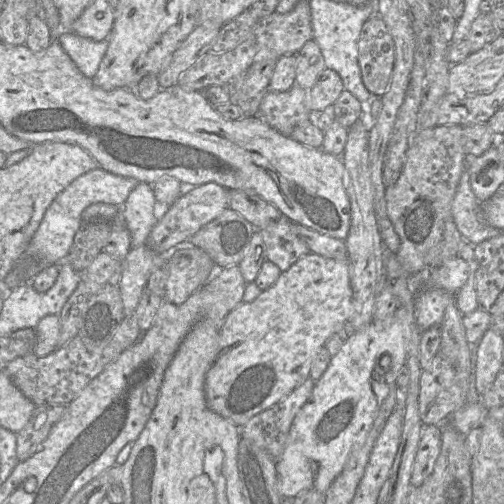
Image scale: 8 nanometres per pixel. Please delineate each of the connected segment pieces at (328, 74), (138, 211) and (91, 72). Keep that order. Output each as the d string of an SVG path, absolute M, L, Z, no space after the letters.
M325 68L319 73L313 85L306 90L305 106L309 111L323 111L336 102L343 90L339 74Z
M139 182L121 206L121 211L131 236L131 248L146 244L159 212L152 186Z
M63 30L58 41L79 71L84 76L93 78L107 51L108 39L94 41L70 30Z

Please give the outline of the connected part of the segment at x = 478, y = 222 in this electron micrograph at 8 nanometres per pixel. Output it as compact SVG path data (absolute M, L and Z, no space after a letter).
M465 170L452 202L452 218L463 239L473 246L503 232L483 220L480 204L472 192L470 177Z

